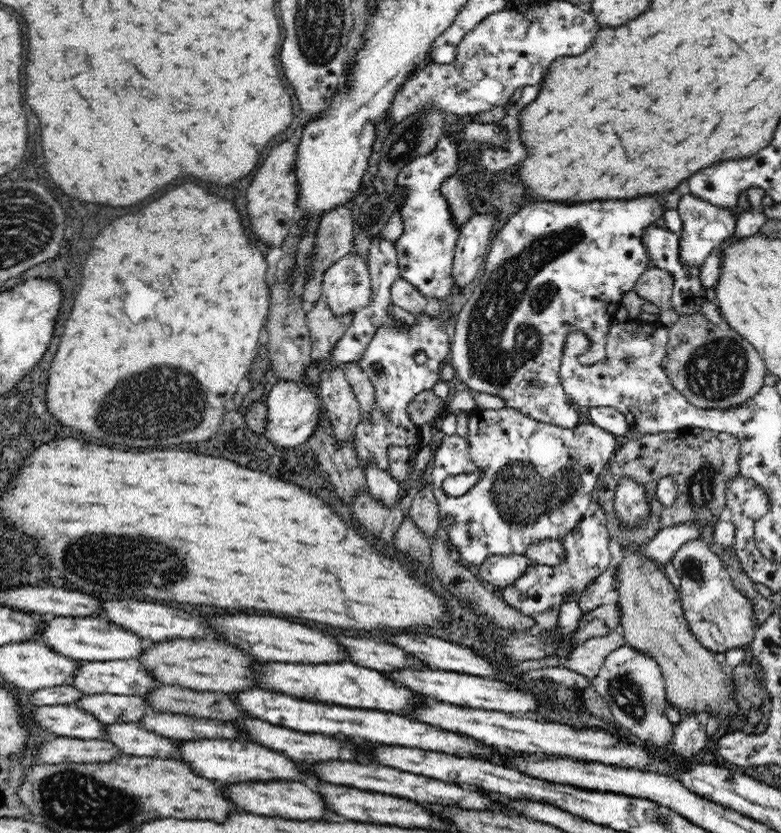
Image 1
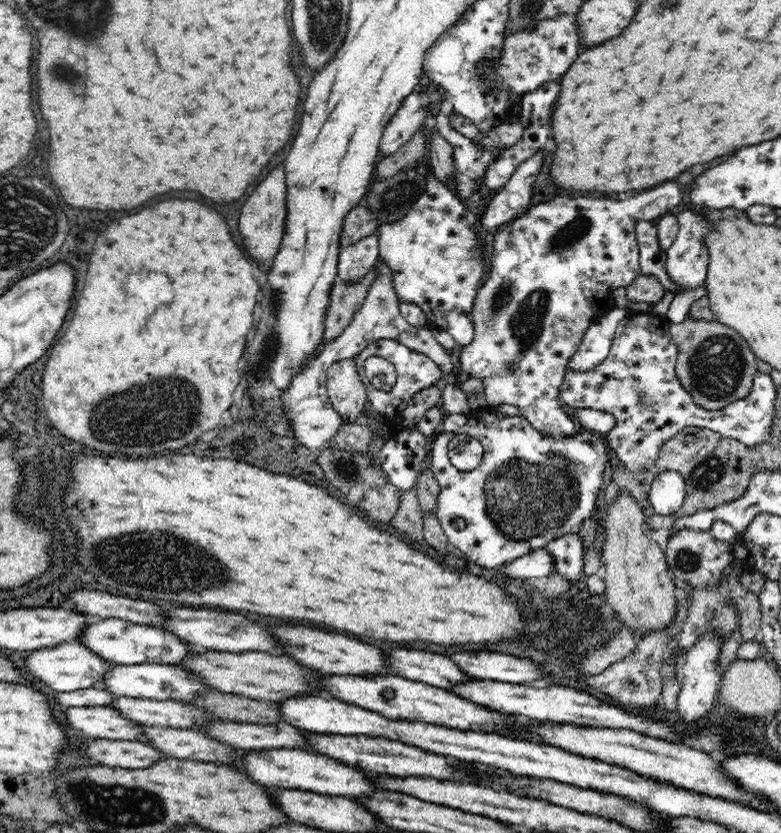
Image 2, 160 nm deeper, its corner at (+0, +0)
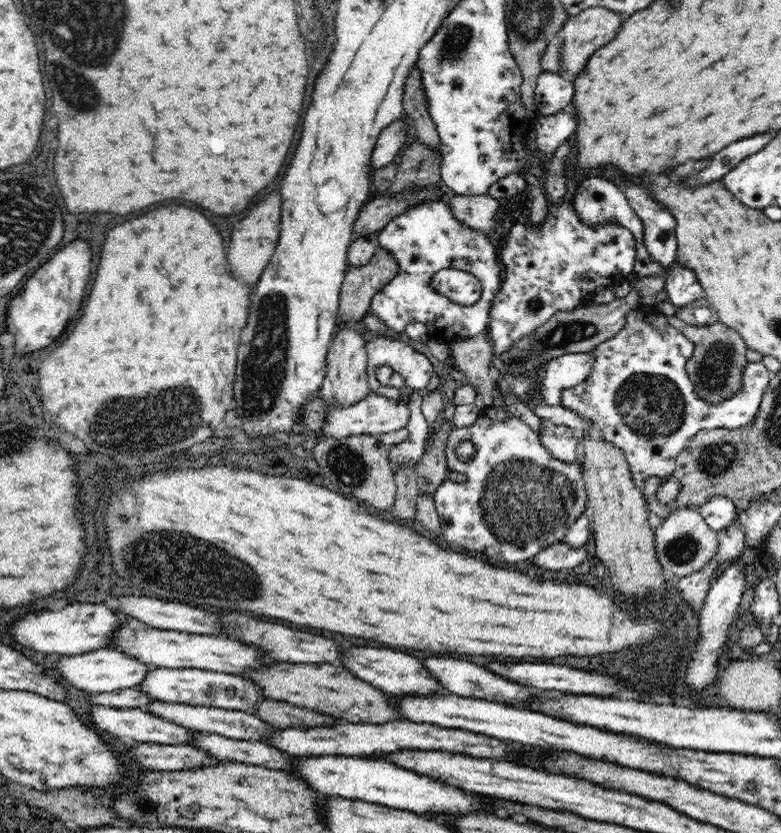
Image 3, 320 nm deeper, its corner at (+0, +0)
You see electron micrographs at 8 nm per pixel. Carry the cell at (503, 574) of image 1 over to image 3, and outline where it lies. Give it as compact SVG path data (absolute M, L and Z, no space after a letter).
M560 541L554 543L540 550L539 554L534 556L534 559L530 560L540 566L540 568L546 568L546 570L568 570L568 568L576 568L578 564L582 564L584 560L587 560L588 550L586 545L574 548L570 545Z

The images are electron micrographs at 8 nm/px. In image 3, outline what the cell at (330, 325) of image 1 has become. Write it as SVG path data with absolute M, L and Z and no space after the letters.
M378 247L369 263L349 266L339 295L339 326L363 319L374 296L399 274L393 253Z

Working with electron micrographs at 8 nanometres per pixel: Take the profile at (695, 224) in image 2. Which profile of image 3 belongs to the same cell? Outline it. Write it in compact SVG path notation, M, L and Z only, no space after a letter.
M674 262L669 265L667 272L665 290L669 295L669 305L684 309L693 301L705 297L703 287L693 270Z

